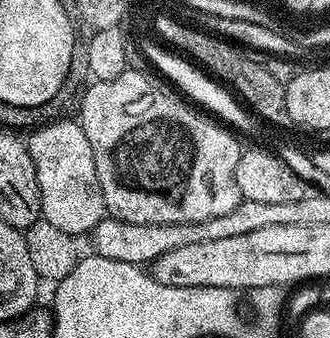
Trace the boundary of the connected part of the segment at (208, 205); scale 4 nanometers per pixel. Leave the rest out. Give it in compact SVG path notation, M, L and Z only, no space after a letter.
M126 70L113 80L97 80L89 83L89 88L85 90L84 97L80 100L78 123L86 134L86 142L90 142L90 150L94 150L94 170L98 174L107 215L113 220L138 224L186 224L202 222L206 218L218 218L218 214L227 214L229 210L234 210L234 206L238 206L242 199L234 178L234 170L238 166L238 158L242 151L242 145L235 140L237 137L223 123L193 107L172 84L165 82L159 75L151 71L148 71L149 73L132 71Z

